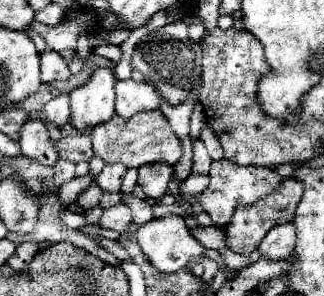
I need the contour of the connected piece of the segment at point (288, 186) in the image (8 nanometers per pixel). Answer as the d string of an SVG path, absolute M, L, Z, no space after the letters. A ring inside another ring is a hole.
M285 177L279 185L279 189L275 189L271 195L259 199L253 205L239 205L233 213L231 223L225 227L225 243L233 253L239 255L251 255L261 239L267 235L269 229L273 229L275 225L283 225L283 223L291 223L293 215L295 215L295 207L301 199L301 181L295 177Z

